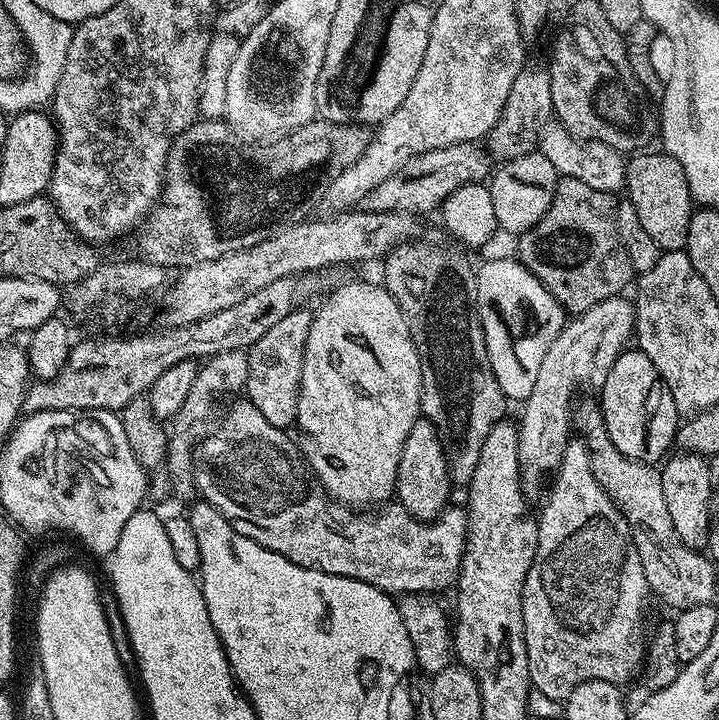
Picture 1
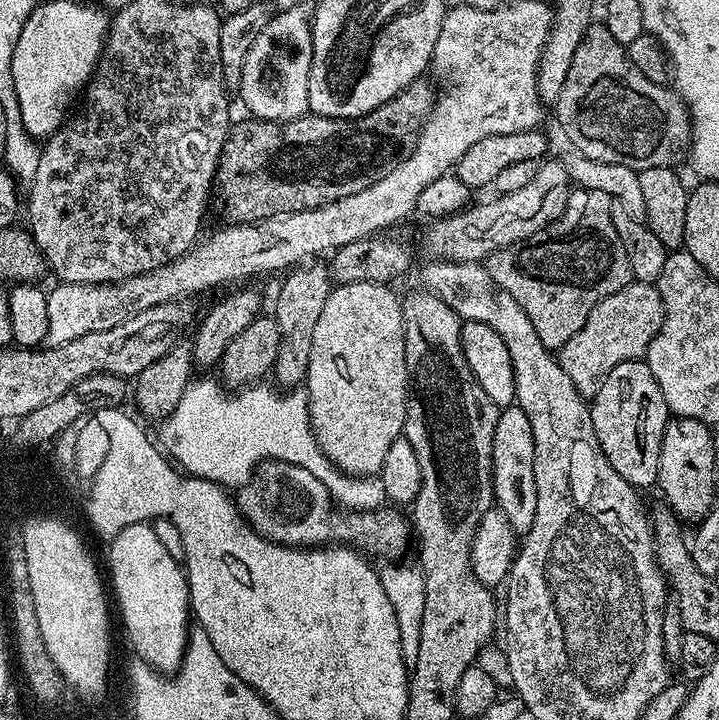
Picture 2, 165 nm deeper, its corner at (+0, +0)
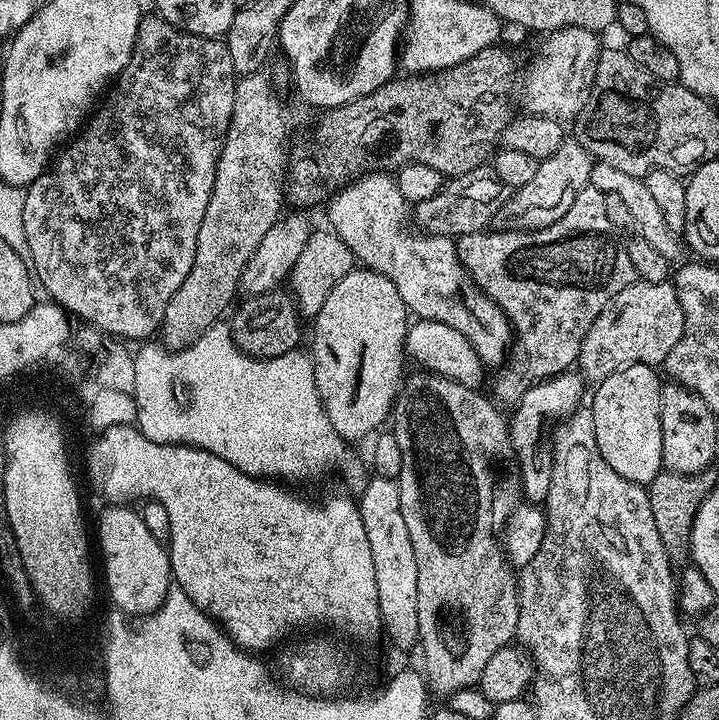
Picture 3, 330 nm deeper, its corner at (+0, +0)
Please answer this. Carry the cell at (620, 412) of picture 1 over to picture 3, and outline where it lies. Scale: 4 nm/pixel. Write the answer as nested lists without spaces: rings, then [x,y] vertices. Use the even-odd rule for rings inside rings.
[[[635,364],[626,366],[610,378],[599,381],[595,385],[596,393],[592,396],[590,411],[594,418],[594,438],[598,438],[598,450],[606,462],[610,462],[610,470],[615,470],[635,484],[648,485],[664,468],[662,458],[662,422],[660,421],[660,389],[661,373],[651,364]]]

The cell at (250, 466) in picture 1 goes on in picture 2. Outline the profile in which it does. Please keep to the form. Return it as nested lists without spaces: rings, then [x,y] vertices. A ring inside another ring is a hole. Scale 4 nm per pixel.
[[[281,460],[267,461],[247,485],[235,493],[234,499],[240,513],[248,521],[249,528],[254,529],[259,536],[265,536],[267,540],[286,544],[290,548],[328,546],[336,541],[369,557],[385,556],[385,561],[396,562],[403,557],[400,555],[407,550],[408,540],[410,544],[414,536],[409,517],[405,513],[403,516],[400,513],[403,511],[400,510],[347,514],[340,510],[332,512],[334,504],[326,486],[322,486],[322,482],[318,482],[318,478],[310,474],[310,470],[302,470],[302,466],[294,466]]]

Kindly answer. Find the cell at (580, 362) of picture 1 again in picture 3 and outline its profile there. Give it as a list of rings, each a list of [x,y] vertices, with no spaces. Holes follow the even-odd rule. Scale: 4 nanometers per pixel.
[[[637,280],[635,284],[626,286],[622,294],[618,294],[594,318],[594,326],[590,326],[590,334],[582,342],[582,350],[578,361],[579,371],[585,381],[599,382],[610,378],[618,370],[635,364],[663,365],[664,359],[678,346],[684,333],[684,315],[678,302],[675,283],[646,282]]]

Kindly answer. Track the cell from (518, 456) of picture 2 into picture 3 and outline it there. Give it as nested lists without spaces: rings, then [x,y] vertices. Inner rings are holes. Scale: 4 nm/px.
[[[569,370],[551,376],[541,384],[535,384],[516,401],[514,405],[516,413],[512,418],[510,416],[508,433],[514,446],[516,466],[520,470],[520,487],[525,501],[543,505],[550,494],[550,477],[554,475],[550,433],[581,407],[580,399],[584,396],[584,387],[586,381],[583,375],[579,371]]]

